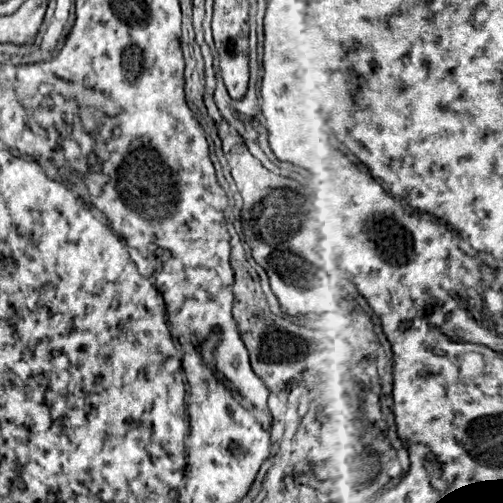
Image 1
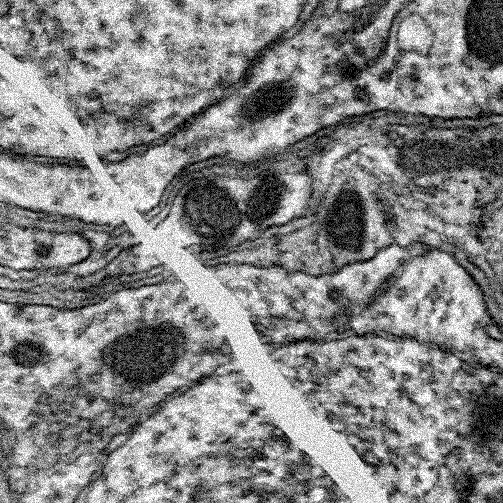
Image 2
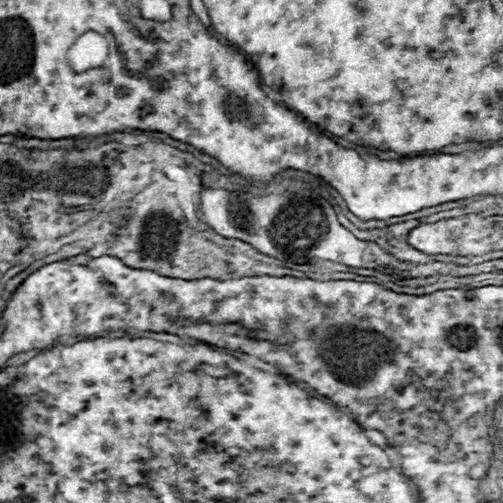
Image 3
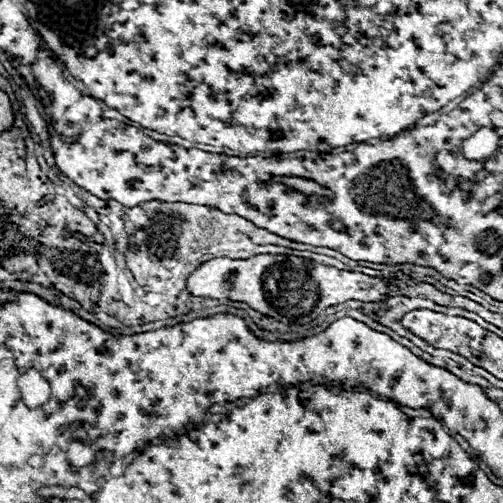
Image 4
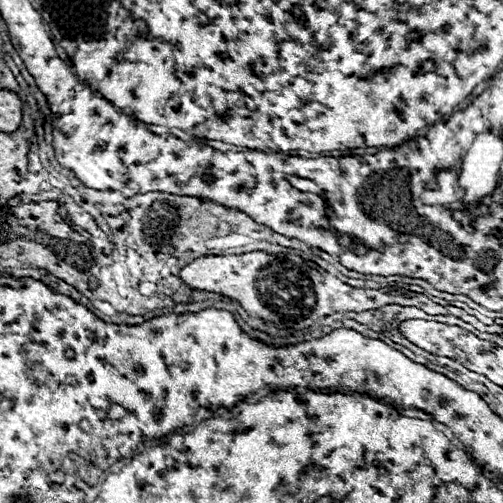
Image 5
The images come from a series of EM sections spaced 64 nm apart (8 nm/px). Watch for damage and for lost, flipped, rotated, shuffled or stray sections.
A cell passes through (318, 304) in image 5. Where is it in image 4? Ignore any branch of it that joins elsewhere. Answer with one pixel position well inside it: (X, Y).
(293, 289)

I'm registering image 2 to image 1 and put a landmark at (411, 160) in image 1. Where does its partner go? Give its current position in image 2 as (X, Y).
(190, 75)

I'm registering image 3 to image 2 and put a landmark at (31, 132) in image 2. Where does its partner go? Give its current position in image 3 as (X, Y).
(468, 119)

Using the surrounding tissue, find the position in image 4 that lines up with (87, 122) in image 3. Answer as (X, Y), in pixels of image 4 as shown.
(59, 322)

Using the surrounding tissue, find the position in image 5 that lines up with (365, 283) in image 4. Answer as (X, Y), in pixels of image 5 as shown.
(359, 293)

